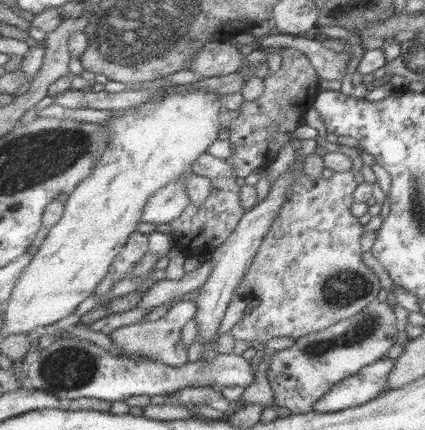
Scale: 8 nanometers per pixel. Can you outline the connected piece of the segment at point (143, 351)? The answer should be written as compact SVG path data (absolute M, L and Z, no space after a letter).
M186 297L183 300L173 304L167 314L155 322L139 322L129 326L117 328L111 333L111 340L119 351L123 351L145 358L152 358L163 364L179 367L189 363L187 360L187 349L181 341L181 330L187 322L191 321L197 315L197 304L193 297Z

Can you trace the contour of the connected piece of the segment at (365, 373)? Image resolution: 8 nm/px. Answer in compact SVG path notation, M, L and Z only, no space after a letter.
M385 357L372 365L365 366L359 373L333 386L321 400L317 401L313 410L341 412L368 404L387 390L389 375L395 365L396 360Z

